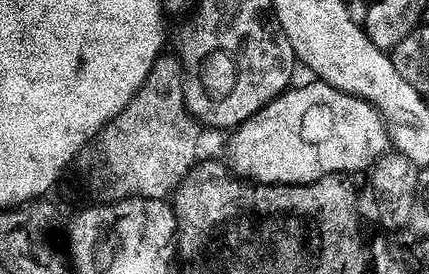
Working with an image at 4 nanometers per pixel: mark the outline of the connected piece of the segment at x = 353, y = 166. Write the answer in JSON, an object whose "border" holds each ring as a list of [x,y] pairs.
{"border":[[[314,80],[309,85],[299,85],[274,98],[233,135],[227,161],[237,177],[252,179],[258,185],[310,185],[336,173],[358,175],[364,169],[373,169],[390,152],[389,129],[372,103],[344,93],[324,81]]]}

